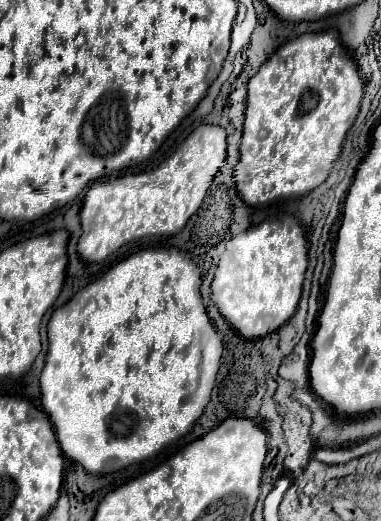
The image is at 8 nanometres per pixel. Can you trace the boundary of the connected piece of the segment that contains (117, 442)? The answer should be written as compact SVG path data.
M166 248L166 250L140 250L126 260L118 262L112 266L102 278L94 280L86 288L82 288L68 304L60 306L54 310L50 322L48 322L48 354L46 354L46 364L40 374L40 388L42 388L42 408L46 410L50 422L54 424L60 448L64 450L66 456L72 460L80 462L86 472L90 474L108 474L116 472L120 468L130 466L132 462L144 460L152 456L156 450L162 446L170 444L178 436L184 436L186 432L192 430L194 422L202 416L206 404L210 402L210 392L214 388L216 372L220 368L220 358L222 358L222 338L218 336L216 328L210 324L210 318L206 314L206 308L200 298L200 284L202 284L202 272L200 268L192 262L192 256L184 250L178 248Z

